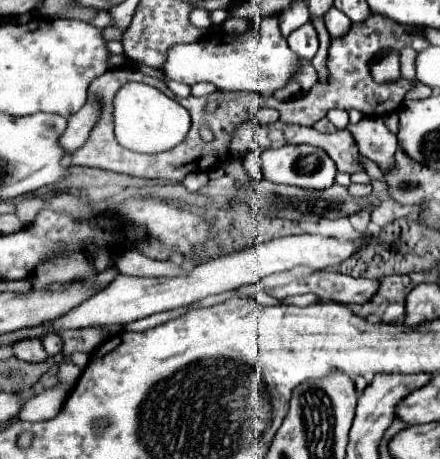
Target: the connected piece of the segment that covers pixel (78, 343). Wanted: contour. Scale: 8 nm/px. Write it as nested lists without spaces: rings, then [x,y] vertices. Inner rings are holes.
[[[81,328],[81,330],[61,330],[57,333],[63,338],[63,356],[65,360],[67,354],[71,352],[93,352],[101,340],[105,340],[105,332],[99,330],[99,328]]]

